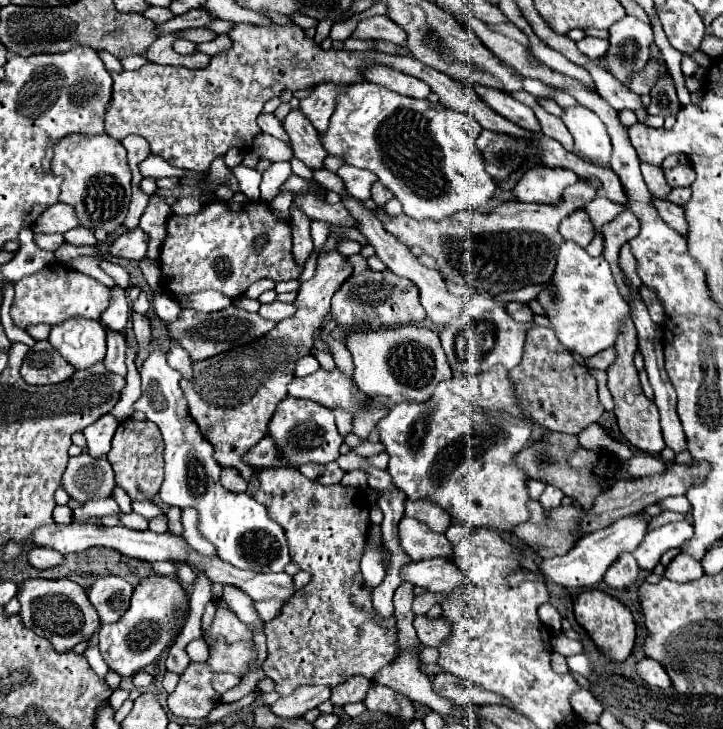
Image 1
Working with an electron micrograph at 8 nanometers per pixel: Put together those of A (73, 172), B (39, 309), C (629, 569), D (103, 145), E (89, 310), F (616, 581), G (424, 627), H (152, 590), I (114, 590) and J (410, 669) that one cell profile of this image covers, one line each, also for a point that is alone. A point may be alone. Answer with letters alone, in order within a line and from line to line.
A D
B E
C F
G
H
I
J

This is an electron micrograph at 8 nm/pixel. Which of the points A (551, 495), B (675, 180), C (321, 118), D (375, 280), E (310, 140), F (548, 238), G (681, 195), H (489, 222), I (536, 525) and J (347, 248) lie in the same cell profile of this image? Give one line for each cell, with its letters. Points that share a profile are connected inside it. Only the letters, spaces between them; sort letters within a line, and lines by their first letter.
A
B
C
D
E
F H
G
I
J

